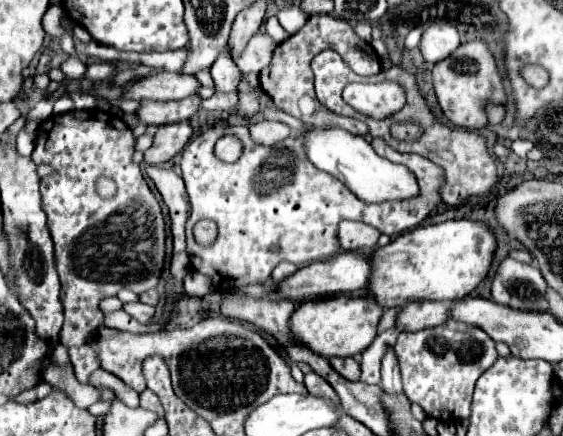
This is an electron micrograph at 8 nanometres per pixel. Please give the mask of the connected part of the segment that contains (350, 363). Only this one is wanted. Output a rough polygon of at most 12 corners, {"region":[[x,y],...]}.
{"region":[[330,358],[338,374],[358,380],[360,364],[354,358]]}

